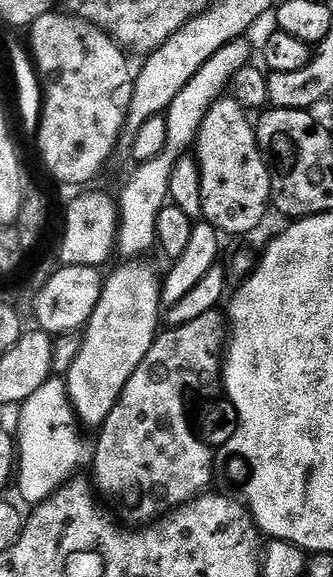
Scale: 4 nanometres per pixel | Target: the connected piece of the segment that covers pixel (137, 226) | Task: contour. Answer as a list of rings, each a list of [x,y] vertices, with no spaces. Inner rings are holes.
[[[246,38],[233,40],[228,42],[228,46],[216,50],[216,54],[212,54],[212,58],[208,58],[208,62],[204,62],[204,66],[196,70],[188,86],[184,86],[184,90],[180,90],[176,98],[172,98],[172,106],[166,108],[164,115],[168,122],[168,138],[164,142],[164,150],[160,150],[156,158],[138,164],[130,176],[130,181],[123,186],[122,193],[116,196],[118,205],[116,252],[119,257],[122,255],[124,256],[122,258],[142,258],[150,247],[152,249],[155,247],[157,216],[170,199],[170,179],[176,162],[195,147],[198,128],[204,122],[210,107],[216,101],[223,99],[225,92],[222,91],[225,88],[227,91],[233,85],[235,74],[251,63],[248,41]]]

